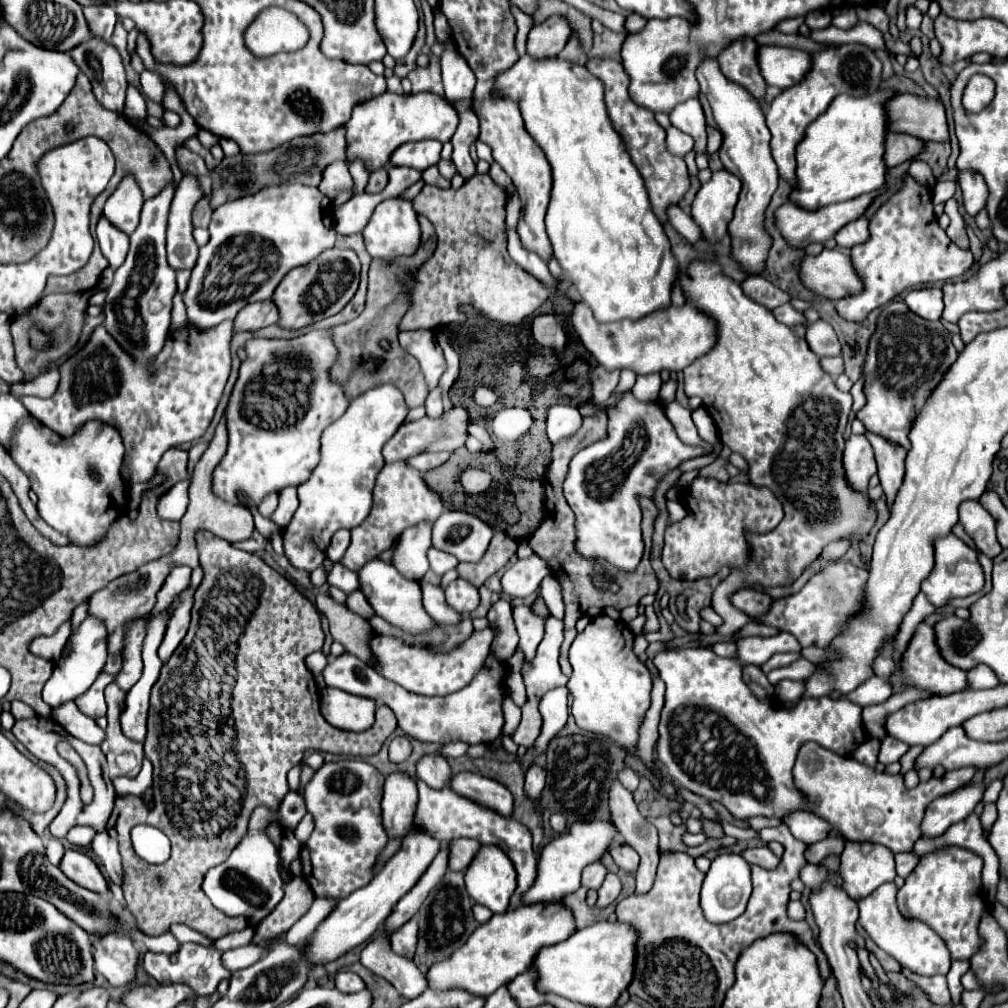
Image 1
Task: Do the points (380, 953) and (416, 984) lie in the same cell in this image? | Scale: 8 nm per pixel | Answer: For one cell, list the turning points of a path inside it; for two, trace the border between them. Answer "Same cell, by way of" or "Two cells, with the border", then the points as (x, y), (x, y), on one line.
Same cell, by way of (407, 972)

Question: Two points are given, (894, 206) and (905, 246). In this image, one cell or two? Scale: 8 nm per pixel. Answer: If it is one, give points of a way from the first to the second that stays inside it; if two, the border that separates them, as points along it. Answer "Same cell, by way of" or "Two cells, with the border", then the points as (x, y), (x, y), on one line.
Same cell, by way of (892, 227)

